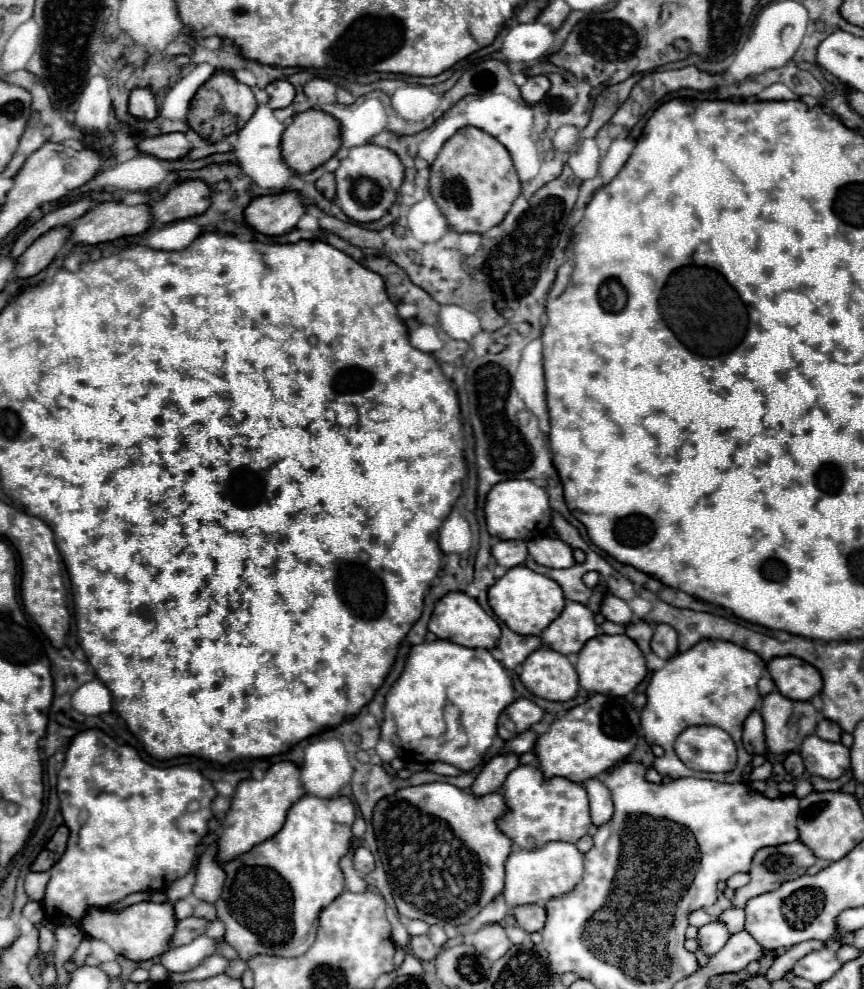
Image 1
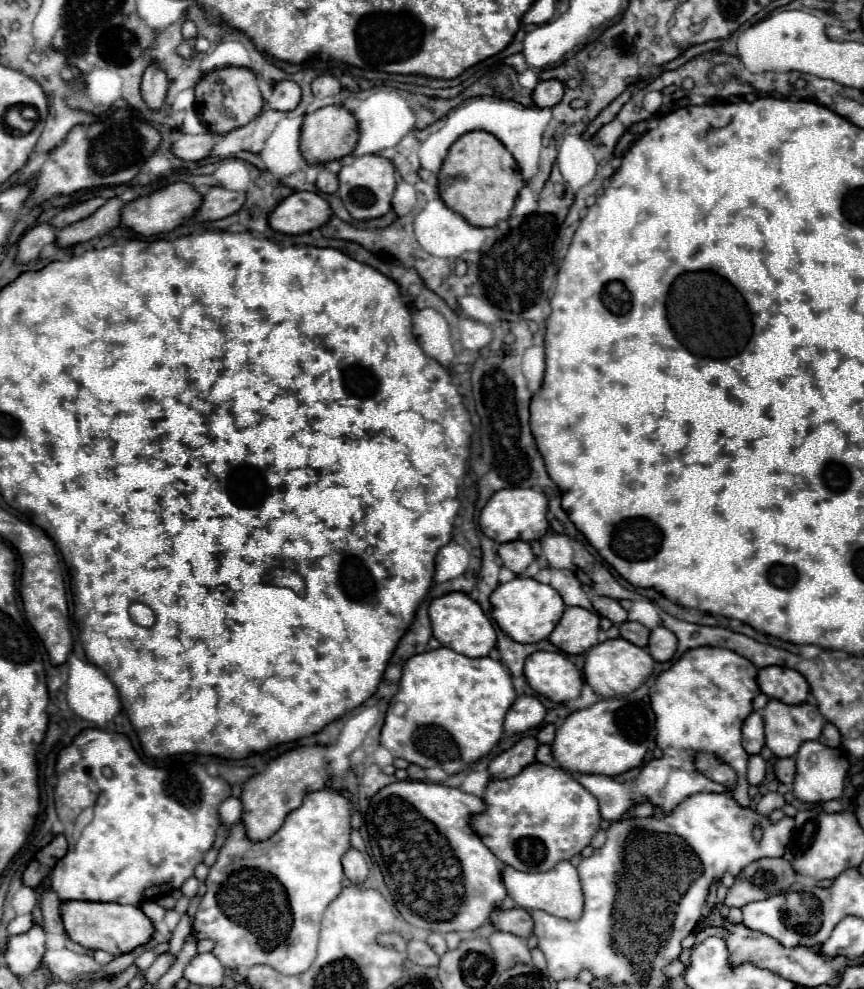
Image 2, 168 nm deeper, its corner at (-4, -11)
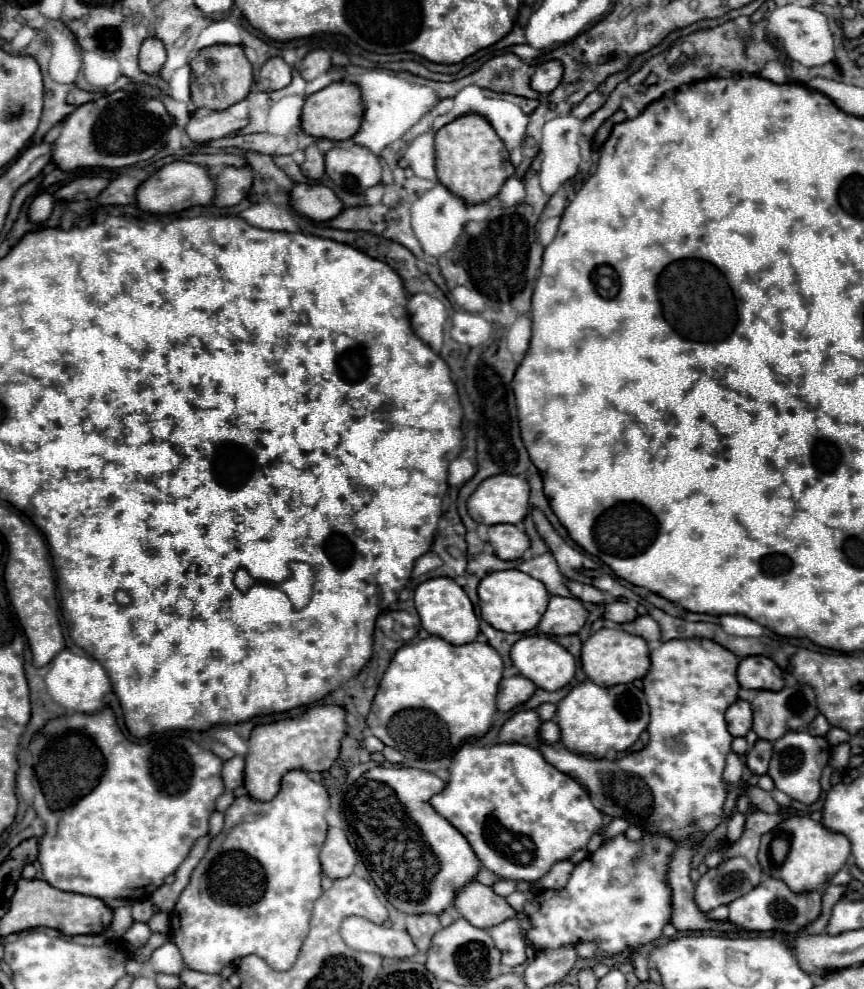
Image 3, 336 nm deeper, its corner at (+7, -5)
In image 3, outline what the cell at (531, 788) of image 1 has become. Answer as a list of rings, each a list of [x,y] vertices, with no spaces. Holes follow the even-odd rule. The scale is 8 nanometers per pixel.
[[[465,744],[453,758],[453,764],[449,768],[451,772],[451,778],[447,782],[447,788],[441,792],[441,794],[435,794],[431,798],[431,806],[443,816],[447,818],[465,838],[467,842],[471,844],[471,848],[475,850],[475,854],[479,856],[481,864],[489,870],[493,870],[495,874],[499,874],[501,878],[507,878],[507,880],[539,880],[545,872],[549,872],[549,868],[557,862],[557,860],[567,860],[571,856],[571,852],[579,850],[579,848],[585,848],[591,834],[599,832],[603,828],[603,814],[593,806],[593,802],[589,800],[587,792],[567,774],[559,772],[557,768],[553,768],[545,758],[543,754],[537,750],[537,748],[531,748],[531,746],[523,746],[523,744],[495,744],[491,748],[481,748],[481,746],[473,746],[473,744]]]

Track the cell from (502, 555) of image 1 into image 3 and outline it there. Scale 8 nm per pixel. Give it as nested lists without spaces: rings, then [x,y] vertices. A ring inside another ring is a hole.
[[[511,524],[489,526],[489,544],[501,560],[517,560],[529,548],[529,536]]]

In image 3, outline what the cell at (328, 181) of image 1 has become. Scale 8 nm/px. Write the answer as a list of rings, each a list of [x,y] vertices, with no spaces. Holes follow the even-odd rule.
[[[311,144],[307,148],[307,156],[305,156],[305,162],[301,164],[301,170],[309,180],[321,180],[323,178],[325,162],[323,162],[323,154],[317,150],[315,144]]]

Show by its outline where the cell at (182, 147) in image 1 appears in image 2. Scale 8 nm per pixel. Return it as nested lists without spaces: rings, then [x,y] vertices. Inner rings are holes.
[[[212,132],[196,134],[196,136],[182,134],[178,138],[178,142],[174,142],[172,152],[184,160],[204,160],[212,150],[214,138],[216,138],[216,134],[212,134]]]

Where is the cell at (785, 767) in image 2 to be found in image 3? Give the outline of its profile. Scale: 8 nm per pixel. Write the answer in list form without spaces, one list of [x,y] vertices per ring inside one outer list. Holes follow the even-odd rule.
[[[757,740],[757,744],[747,754],[747,766],[755,774],[767,774],[773,756],[773,744],[767,740]]]

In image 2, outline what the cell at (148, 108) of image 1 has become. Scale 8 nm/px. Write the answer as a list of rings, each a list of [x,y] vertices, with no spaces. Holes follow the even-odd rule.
[[[152,62],[142,78],[142,98],[144,102],[152,108],[152,110],[160,110],[166,98],[166,90],[168,90],[168,76],[166,72]]]

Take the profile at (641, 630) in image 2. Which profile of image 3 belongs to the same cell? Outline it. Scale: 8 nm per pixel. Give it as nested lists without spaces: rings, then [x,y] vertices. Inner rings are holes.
[[[611,602],[611,604],[605,604],[603,618],[611,620],[615,624],[627,624],[637,618],[637,612],[635,612],[635,608],[631,608],[625,602]]]

